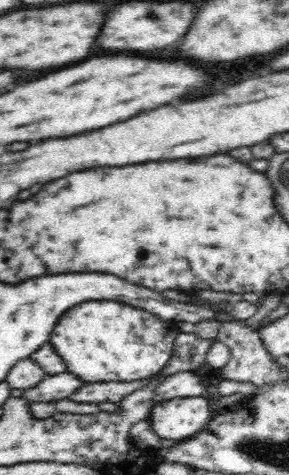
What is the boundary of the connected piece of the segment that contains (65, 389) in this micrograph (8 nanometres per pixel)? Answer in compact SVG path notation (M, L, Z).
M71 372L59 373L45 377L36 387L23 391L22 397L29 403L49 402L55 403L70 396L87 384L84 380L79 380Z

